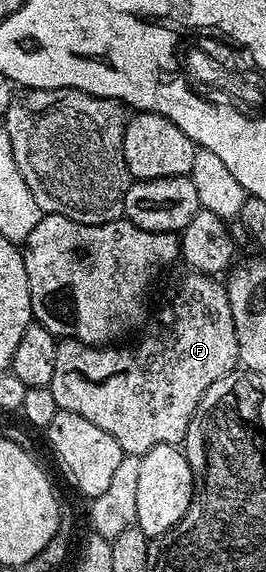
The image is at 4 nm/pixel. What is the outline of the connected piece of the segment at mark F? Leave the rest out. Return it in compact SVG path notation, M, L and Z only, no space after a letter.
M185 271L185 276L176 284L176 289L168 296L168 301L156 312L156 321L152 325L147 325L148 333L141 338L137 344L132 344L129 348L120 348L124 346L93 346L83 344L77 340L61 339L56 346L54 354L54 378L48 383L48 389L54 394L54 402L59 410L70 410L70 414L82 414L82 418L94 422L94 426L106 430L118 446L129 456L142 457L148 453L154 446L159 444L179 445L184 439L186 430L190 426L190 418L194 418L194 410L198 410L198 402L202 402L202 394L218 378L226 378L237 371L240 364L240 351L238 350L238 338L234 330L234 314L230 314L230 298L228 297L227 287L215 276L205 276L202 272Z

